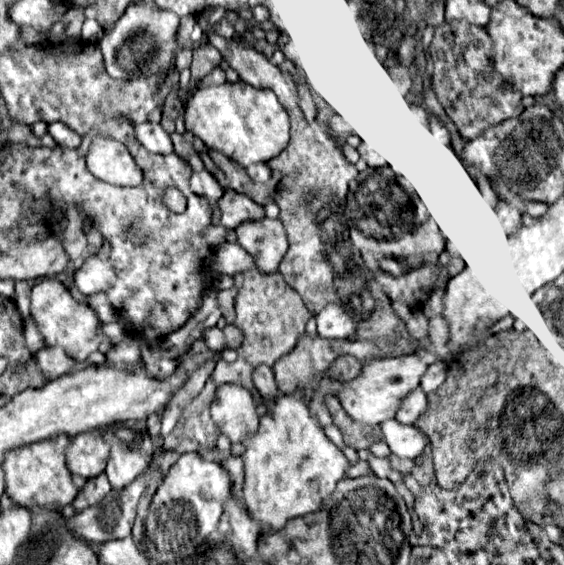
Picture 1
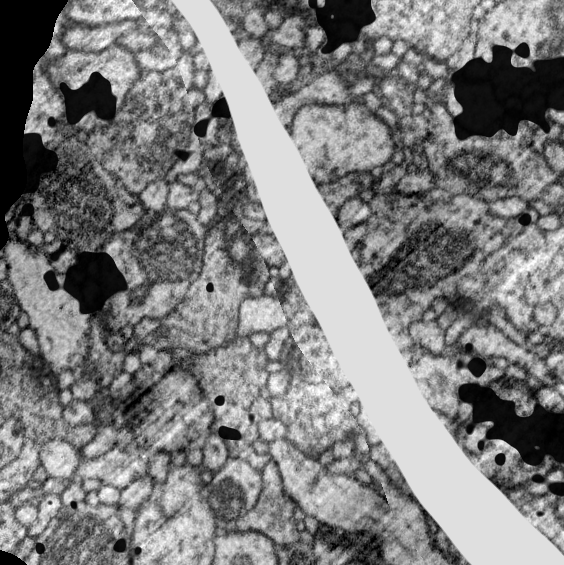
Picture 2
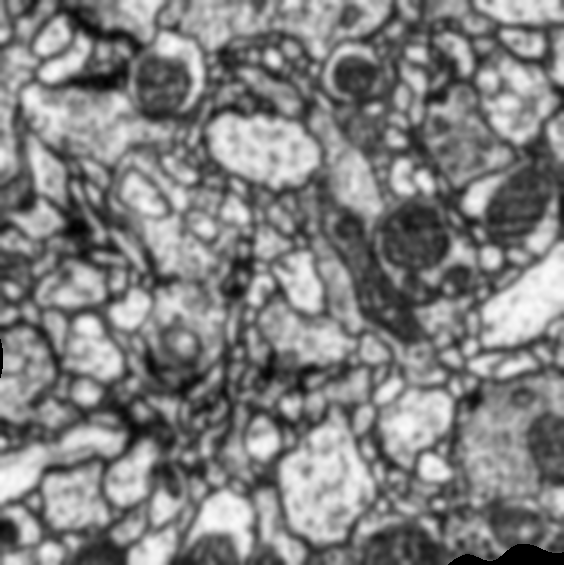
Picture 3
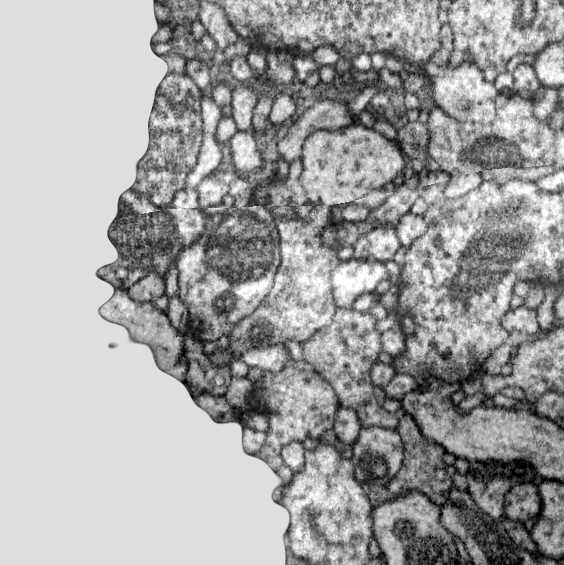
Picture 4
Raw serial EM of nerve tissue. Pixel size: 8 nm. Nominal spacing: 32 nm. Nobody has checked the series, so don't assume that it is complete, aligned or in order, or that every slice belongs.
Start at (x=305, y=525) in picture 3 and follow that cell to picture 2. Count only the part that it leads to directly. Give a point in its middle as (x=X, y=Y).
(x=173, y=549)

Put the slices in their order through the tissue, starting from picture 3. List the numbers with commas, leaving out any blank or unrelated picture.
3, 1, 4, 2

